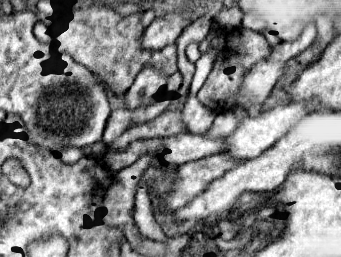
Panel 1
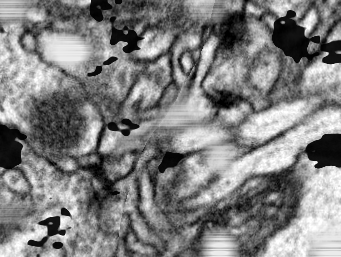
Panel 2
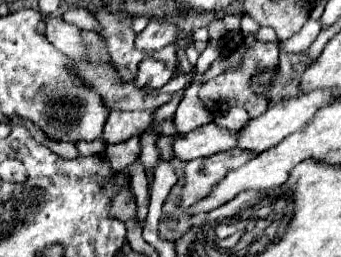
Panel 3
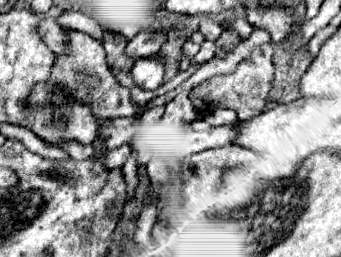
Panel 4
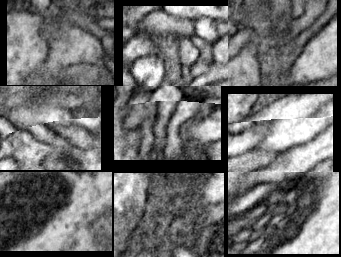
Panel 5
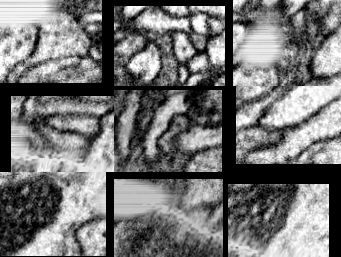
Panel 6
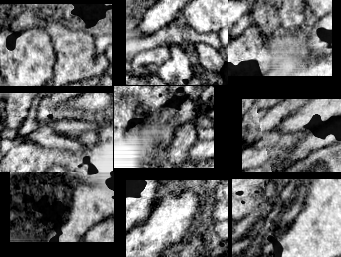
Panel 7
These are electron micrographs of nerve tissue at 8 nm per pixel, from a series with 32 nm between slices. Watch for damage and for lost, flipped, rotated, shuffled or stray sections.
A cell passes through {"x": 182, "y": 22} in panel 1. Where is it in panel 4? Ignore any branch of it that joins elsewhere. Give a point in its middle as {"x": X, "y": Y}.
{"x": 148, "y": 43}

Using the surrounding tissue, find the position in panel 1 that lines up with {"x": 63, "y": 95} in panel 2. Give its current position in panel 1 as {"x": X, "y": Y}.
{"x": 72, "y": 83}

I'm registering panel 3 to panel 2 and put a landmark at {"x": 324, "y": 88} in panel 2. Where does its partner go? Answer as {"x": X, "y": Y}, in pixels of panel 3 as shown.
{"x": 321, "y": 90}

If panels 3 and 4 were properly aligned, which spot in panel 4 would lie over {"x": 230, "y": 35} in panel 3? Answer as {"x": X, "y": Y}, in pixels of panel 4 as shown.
{"x": 224, "y": 37}

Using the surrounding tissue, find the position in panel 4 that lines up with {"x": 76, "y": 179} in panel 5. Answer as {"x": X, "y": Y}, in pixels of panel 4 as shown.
{"x": 57, "y": 191}

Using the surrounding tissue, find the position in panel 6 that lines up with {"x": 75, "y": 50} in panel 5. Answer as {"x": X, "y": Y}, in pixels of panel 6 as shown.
{"x": 64, "y": 44}

